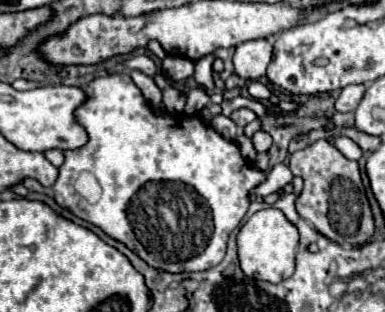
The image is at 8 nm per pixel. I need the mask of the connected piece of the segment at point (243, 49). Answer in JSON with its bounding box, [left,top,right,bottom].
[233,39,273,79]

